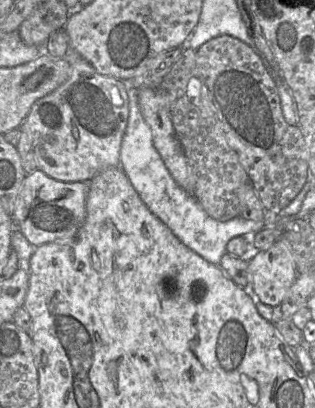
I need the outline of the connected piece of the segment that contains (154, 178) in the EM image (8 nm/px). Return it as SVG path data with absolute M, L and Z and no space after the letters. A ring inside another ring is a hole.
M128 88L129 116L126 130L123 136L120 149L119 167L127 175L131 185L138 193L139 197L147 208L162 222L172 233L189 249L200 255L209 263L219 265L221 258L225 255L227 243L234 237L243 236L249 233L256 233L264 227L271 227L278 215L266 214L264 221L251 221L236 217L226 222L221 222L210 217L196 201L192 194L182 189L173 179L163 160L153 144L152 133L145 122L138 101L138 90Z

